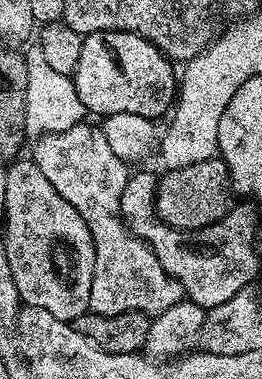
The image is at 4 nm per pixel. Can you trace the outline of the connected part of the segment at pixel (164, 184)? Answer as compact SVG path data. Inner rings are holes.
M222 158L193 162L181 170L163 172L155 191L155 213L159 219L184 232L194 232L197 228L208 228L233 207L233 185L227 173L227 164Z

